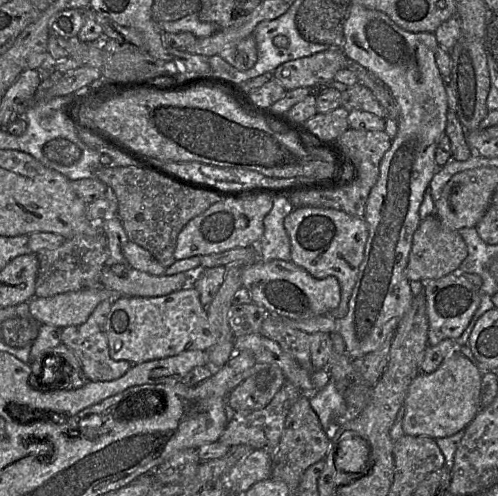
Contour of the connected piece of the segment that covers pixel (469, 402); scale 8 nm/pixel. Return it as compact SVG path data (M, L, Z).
M458 349L432 373L419 373L411 382L404 400L402 428L406 435L433 439L449 437L474 419L480 409L482 371Z

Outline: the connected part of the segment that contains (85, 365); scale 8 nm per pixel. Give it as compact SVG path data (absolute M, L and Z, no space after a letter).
M109 299L100 302L83 324L62 328L62 343L68 346L76 354L88 381L115 380L123 376L132 365L125 360L113 360L109 355L105 323L112 302L113 300Z

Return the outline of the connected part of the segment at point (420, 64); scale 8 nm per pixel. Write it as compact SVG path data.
M350 3L343 22L341 50L349 60L371 71L390 90L400 109L398 131L389 150L381 159L378 180L366 202L364 219L368 225L369 236L364 259L360 264L357 281L349 300L347 314L340 319L334 319L331 315L321 315L305 320L287 319L286 323L308 334L339 333L352 360L362 358L380 348L387 337L394 334L413 299L410 281L405 276L404 270L412 248L414 232L421 222L419 208L424 193L438 171L435 154L441 137L445 134L449 109L442 75L435 62L438 45L434 33L406 31L385 13L368 9L360 4Z

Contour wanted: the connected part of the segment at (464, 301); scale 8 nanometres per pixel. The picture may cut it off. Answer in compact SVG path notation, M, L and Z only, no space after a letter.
M459 268L439 279L425 282L424 294L427 304L428 345L435 346L442 340L456 340L468 326L480 304L479 288L458 273Z

